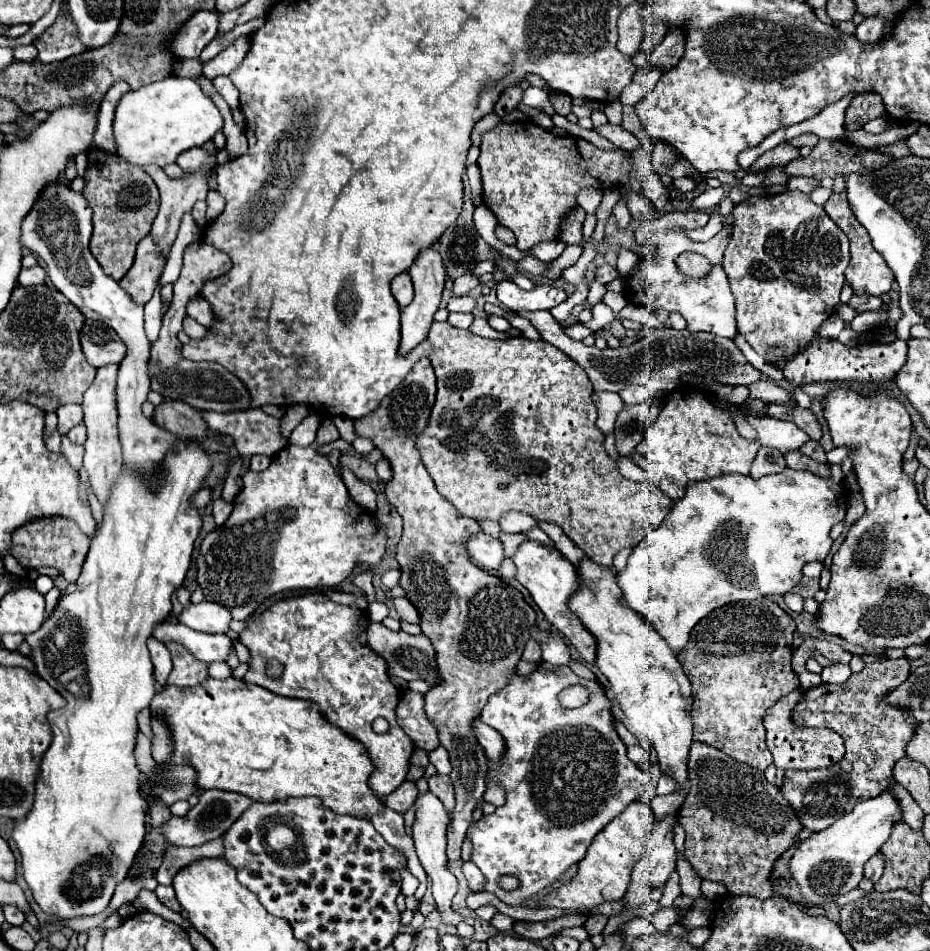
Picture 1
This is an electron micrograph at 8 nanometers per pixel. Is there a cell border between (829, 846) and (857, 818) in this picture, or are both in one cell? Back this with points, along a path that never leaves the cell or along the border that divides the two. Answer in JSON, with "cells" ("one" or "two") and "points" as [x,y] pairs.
{"cells":"one","points":[[843,831]]}

